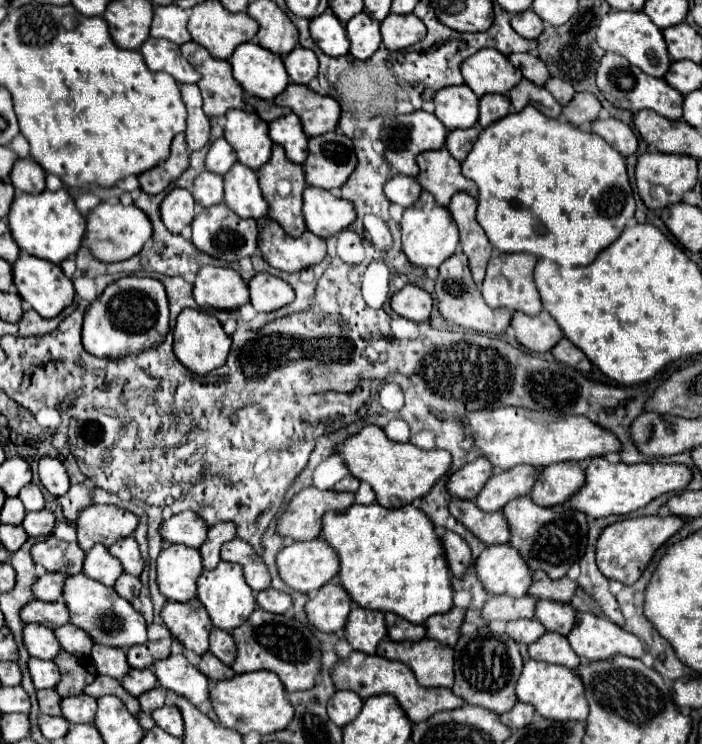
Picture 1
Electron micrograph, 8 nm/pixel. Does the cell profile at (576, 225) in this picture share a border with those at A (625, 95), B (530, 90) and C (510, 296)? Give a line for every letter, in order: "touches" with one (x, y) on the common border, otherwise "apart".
A: apart
B: touches (538, 110)
C: touches (519, 252)

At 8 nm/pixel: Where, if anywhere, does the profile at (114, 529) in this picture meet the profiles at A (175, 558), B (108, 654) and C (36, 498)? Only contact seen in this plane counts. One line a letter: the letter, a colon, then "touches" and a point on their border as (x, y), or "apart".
A: apart
B: apart
C: apart

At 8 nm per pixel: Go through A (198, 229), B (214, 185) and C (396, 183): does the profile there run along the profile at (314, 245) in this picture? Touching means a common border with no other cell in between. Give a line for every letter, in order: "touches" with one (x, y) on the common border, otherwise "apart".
A: touches (257, 235)
B: apart
C: apart

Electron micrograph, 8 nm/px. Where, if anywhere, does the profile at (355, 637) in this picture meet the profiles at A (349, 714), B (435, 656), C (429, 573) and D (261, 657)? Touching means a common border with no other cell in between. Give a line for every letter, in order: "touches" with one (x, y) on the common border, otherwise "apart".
A: apart
B: touches (379, 643)
C: touches (368, 608)
D: apart

